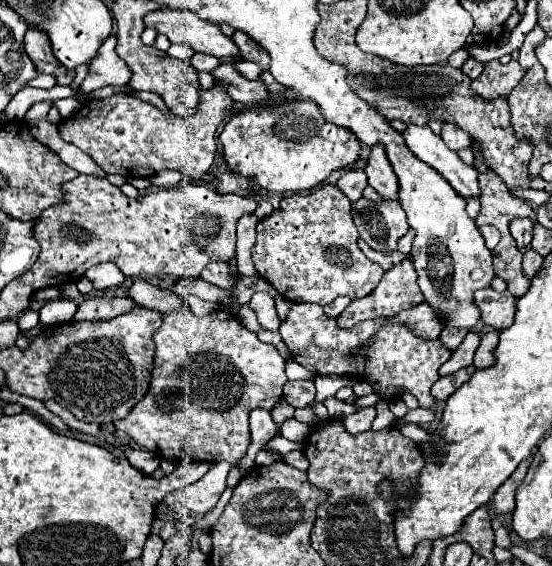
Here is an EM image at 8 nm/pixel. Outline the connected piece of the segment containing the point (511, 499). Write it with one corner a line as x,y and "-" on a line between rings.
533,457
525,459
525,463
521,463
521,465
517,467
517,471
515,471
515,473
497,489
497,493
493,495
493,509
495,509
497,515
501,515
501,513
511,513
511,511
513,511
513,507
515,507
515,491
517,491
517,487
521,485
521,481
525,479
531,459
533,459

